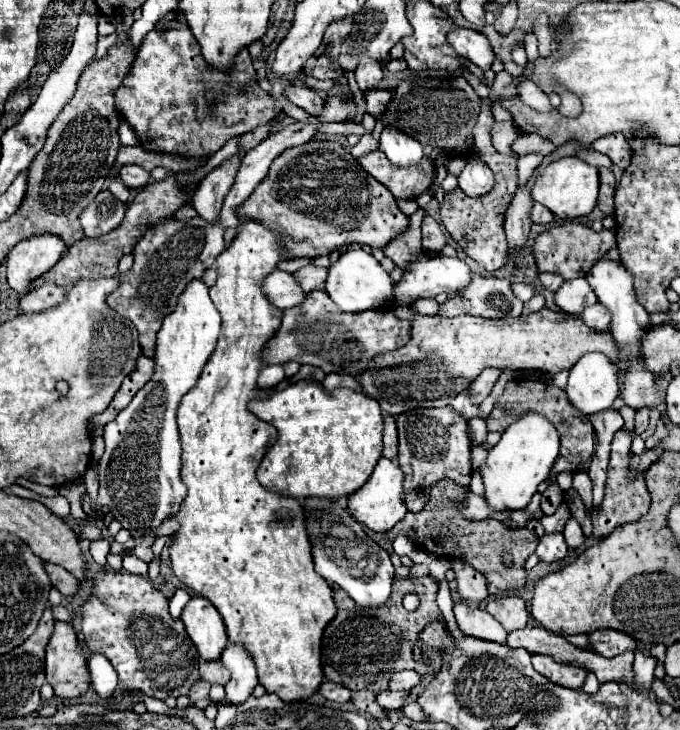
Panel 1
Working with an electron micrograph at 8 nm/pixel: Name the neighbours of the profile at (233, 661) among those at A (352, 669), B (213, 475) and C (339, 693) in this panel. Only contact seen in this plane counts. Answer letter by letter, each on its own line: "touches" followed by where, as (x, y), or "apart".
A: apart
B: touches (249, 656)
C: apart

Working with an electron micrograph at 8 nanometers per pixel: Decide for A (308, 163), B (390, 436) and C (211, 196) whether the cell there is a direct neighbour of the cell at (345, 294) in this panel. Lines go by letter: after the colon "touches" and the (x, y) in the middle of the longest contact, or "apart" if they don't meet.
A: touches (360, 246)
B: apart
C: apart

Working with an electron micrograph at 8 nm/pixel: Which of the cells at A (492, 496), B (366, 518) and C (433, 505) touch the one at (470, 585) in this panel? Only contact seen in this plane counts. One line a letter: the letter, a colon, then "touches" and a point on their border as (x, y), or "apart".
A: apart
B: apart
C: touches (475, 570)

